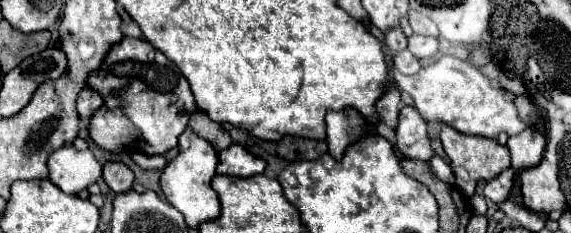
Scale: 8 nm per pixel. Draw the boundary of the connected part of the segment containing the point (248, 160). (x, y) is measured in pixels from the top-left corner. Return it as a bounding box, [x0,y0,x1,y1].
[216,145,266,177]

